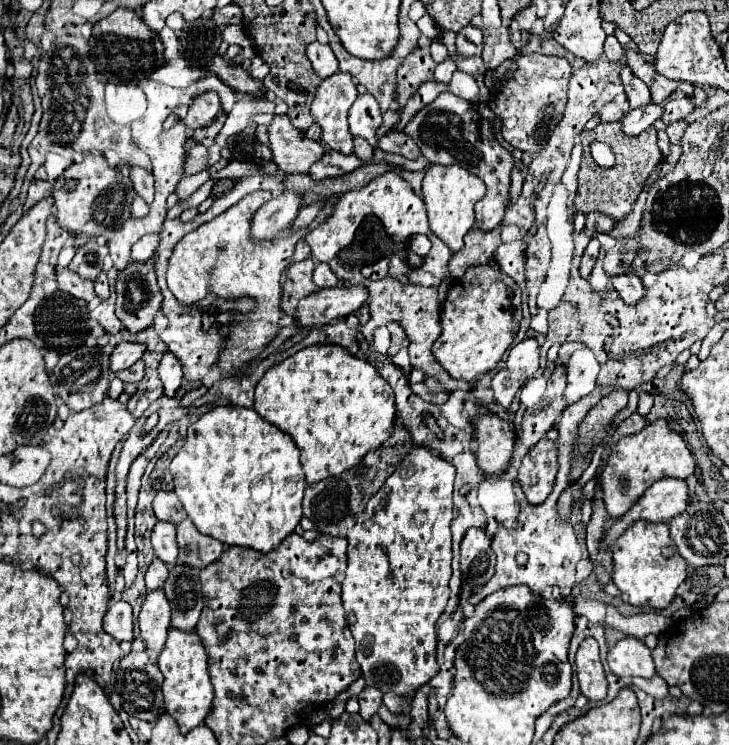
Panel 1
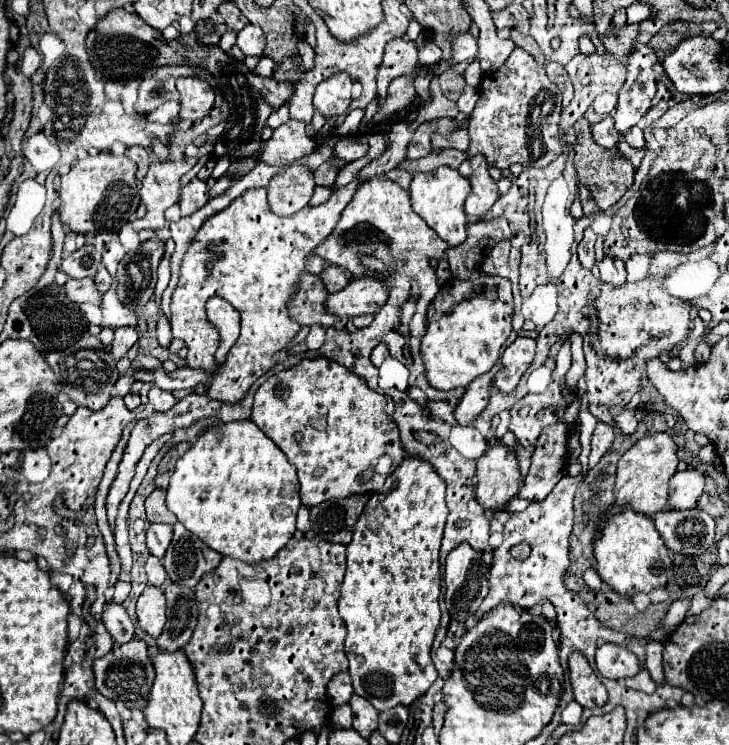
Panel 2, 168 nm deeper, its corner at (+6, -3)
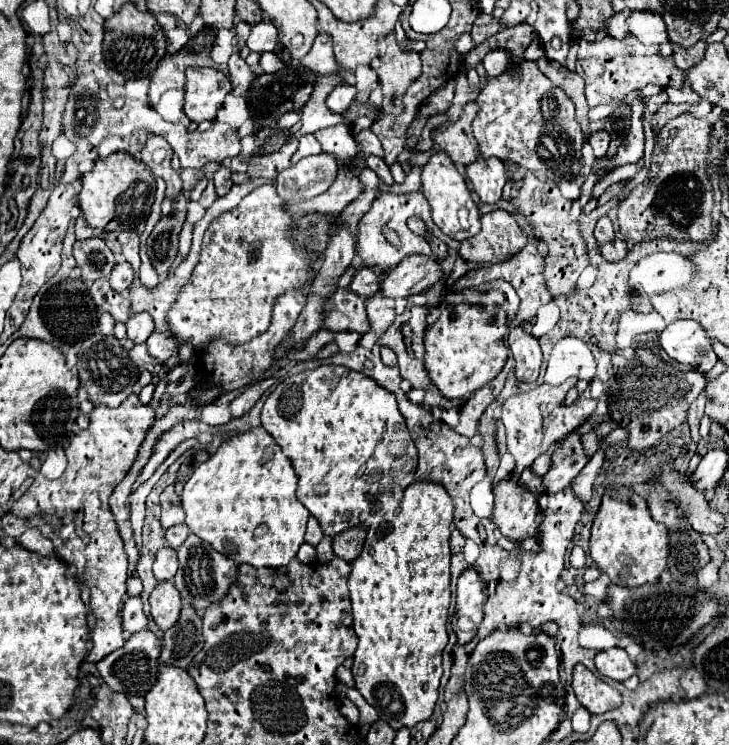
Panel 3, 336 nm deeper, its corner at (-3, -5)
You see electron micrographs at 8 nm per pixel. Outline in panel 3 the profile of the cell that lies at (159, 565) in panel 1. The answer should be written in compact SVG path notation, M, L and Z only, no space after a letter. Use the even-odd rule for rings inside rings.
M163 547L157 551L155 563L153 563L153 573L157 581L171 581L173 575L177 573L177 555L173 549Z

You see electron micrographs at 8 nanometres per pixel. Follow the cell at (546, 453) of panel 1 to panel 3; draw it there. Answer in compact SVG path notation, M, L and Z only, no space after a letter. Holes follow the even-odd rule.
M577 431L569 433L565 439L561 439L555 445L553 463L549 471L543 475L543 491L545 493L559 493L565 487L571 485L571 481L581 473L581 469L587 465L587 455L581 447L581 437Z

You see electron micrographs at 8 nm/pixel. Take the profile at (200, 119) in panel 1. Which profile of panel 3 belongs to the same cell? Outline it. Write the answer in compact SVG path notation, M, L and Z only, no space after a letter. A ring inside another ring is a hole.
M187 67L185 75L185 115L195 123L215 119L227 91L231 91L231 81L221 71L205 67Z

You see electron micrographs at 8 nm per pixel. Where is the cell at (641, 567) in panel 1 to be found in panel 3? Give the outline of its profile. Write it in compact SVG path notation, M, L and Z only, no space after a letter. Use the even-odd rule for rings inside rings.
M619 487L603 495L591 529L589 555L593 563L619 587L639 587L647 583L653 585L667 569L669 535L665 525L653 521L647 501L643 501L631 489Z

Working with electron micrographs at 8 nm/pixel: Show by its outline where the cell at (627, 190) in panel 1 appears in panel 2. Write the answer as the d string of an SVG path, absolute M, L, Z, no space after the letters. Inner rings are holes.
M578 121L574 125L574 129L576 129L576 145L574 145L576 157L574 157L574 163L576 163L576 171L578 171L578 181L584 183L590 189L590 195L596 201L598 209L602 209L602 211L610 209L624 195L624 191L632 187L634 167L630 165L628 159L616 157L614 149L606 151L606 149L600 149L600 145L596 145L592 141L592 133L590 133L590 123L588 121Z

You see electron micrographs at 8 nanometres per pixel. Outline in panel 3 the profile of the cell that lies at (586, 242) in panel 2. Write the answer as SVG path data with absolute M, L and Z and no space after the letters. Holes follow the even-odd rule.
M601 217L595 225L595 239L597 239L597 245L601 243L609 243L615 239L615 233L613 233L613 223L609 221L609 217Z

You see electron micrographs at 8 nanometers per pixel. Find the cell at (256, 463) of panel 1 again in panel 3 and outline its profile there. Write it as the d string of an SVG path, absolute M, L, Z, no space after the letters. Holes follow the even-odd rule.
M263 427L237 433L223 441L215 455L201 463L185 483L181 491L181 507L185 509L185 525L191 529L191 533L207 541L219 553L229 555L235 563L249 563L253 567L287 565L303 543L305 525L309 519L309 511L297 499L297 473L293 471L289 457L281 453L275 439Z

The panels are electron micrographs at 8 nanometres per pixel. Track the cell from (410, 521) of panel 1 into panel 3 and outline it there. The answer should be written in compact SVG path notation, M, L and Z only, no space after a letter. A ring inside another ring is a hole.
M413 481L399 503L399 515L385 517L377 527L367 531L361 555L351 563L349 595L353 603L353 629L359 645L353 657L353 679L357 691L377 709L393 729L415 727L419 721L431 717L437 689L443 675L441 653L447 645L447 617L449 617L449 537L453 521L453 499L439 483Z

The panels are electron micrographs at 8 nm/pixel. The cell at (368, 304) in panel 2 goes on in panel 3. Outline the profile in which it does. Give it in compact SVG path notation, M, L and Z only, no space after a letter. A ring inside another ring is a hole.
M411 255L403 259L395 269L387 271L381 281L379 295L389 299L407 299L421 293L441 279L441 269L437 261L425 255Z

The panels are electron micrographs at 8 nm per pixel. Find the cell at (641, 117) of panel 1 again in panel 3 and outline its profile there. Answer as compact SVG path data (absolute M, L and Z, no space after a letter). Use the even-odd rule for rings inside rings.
M597 131L597 133L593 133L591 137L589 137L589 143L591 143L591 147L593 147L593 153L595 153L595 157L603 157L605 155L605 151L609 149L609 143L611 143L611 135L607 133L607 131Z

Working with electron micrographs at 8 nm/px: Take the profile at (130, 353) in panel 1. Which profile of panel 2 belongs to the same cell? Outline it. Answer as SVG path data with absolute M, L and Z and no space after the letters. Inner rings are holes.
M120 327L114 333L114 341L112 341L112 355L116 359L120 359L122 355L128 353L128 349L138 341L138 331L136 327Z

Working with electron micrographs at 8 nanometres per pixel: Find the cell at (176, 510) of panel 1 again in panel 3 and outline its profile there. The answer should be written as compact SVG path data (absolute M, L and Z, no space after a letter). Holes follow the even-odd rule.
M169 485L161 493L161 525L163 525L163 529L167 529L167 527L173 527L173 525L183 523L183 521L185 521L185 513L181 509L179 495L175 495L173 487Z

